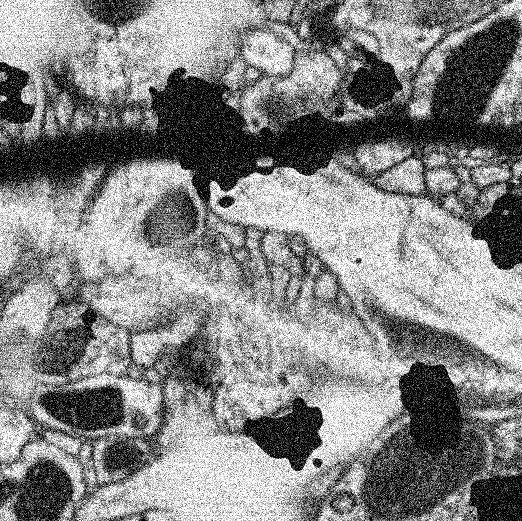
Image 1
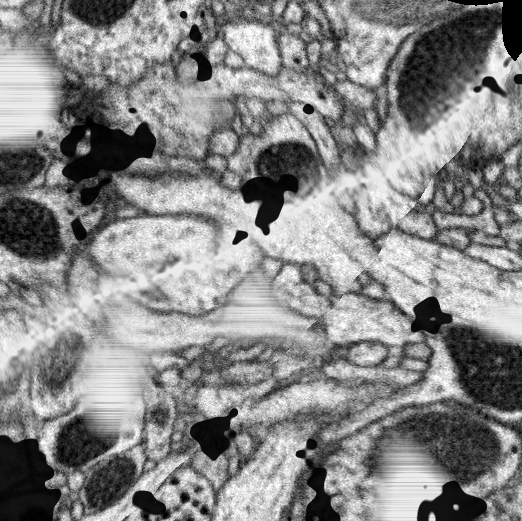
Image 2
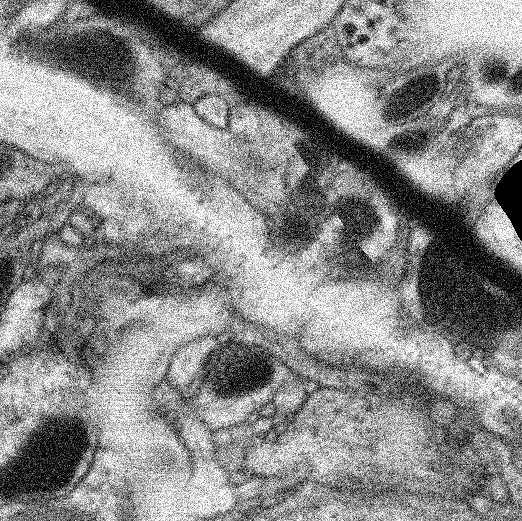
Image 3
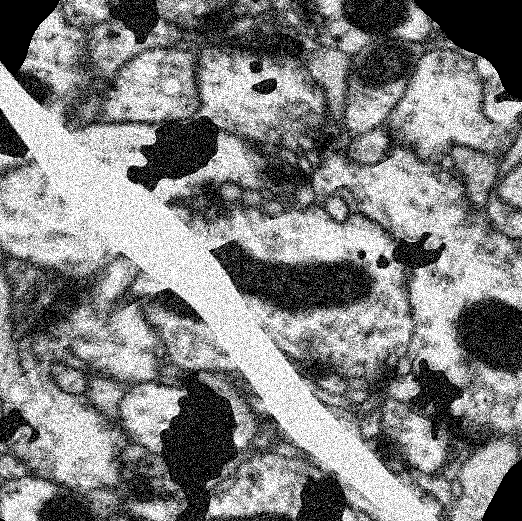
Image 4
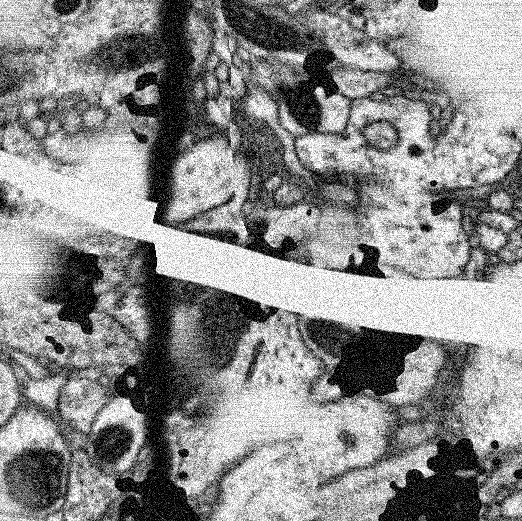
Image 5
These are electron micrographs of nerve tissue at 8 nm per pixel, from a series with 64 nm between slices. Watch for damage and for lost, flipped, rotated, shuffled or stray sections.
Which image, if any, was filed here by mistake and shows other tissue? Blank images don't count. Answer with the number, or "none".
4

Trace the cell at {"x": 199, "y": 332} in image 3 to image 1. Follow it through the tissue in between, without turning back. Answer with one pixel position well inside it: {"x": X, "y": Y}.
{"x": 382, "y": 149}

